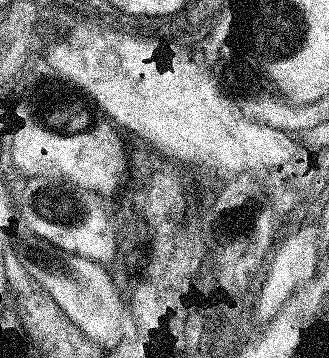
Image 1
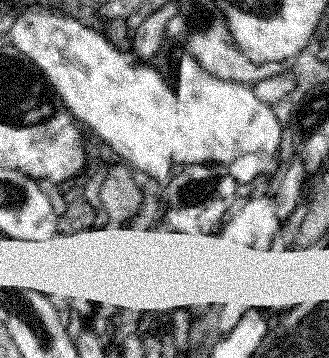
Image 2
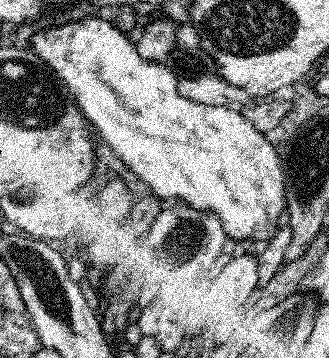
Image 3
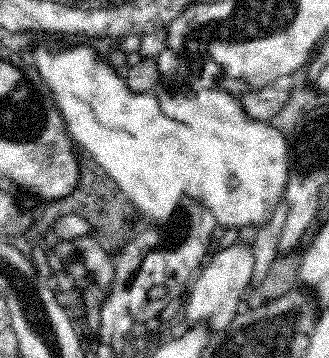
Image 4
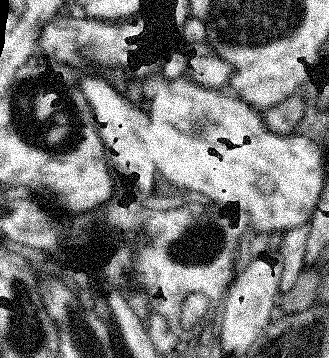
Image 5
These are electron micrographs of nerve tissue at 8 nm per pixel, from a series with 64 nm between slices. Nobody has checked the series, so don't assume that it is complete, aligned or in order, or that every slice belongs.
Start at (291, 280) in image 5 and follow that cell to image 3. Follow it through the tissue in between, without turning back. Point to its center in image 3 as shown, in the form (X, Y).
(274, 257)

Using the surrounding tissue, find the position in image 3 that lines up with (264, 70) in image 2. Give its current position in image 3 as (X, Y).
(265, 98)

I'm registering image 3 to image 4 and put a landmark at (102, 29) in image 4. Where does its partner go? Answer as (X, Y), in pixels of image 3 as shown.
(102, 5)

